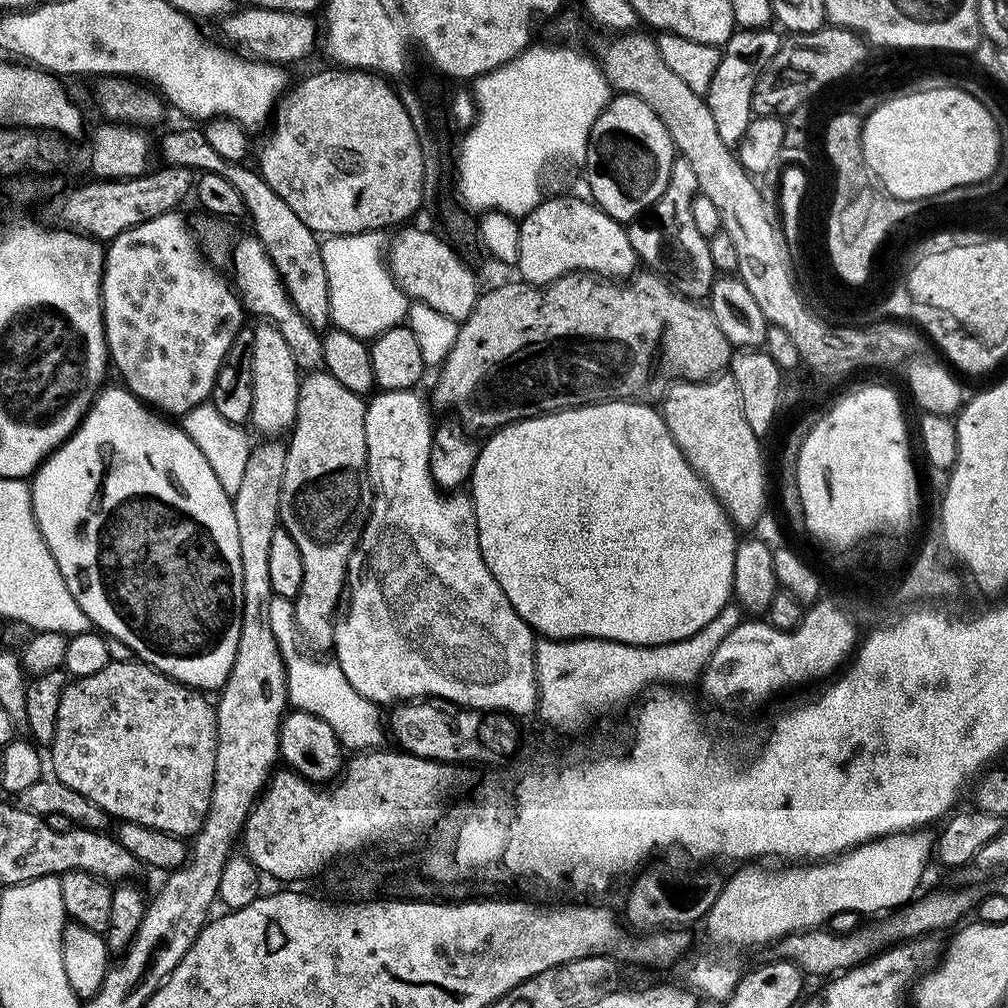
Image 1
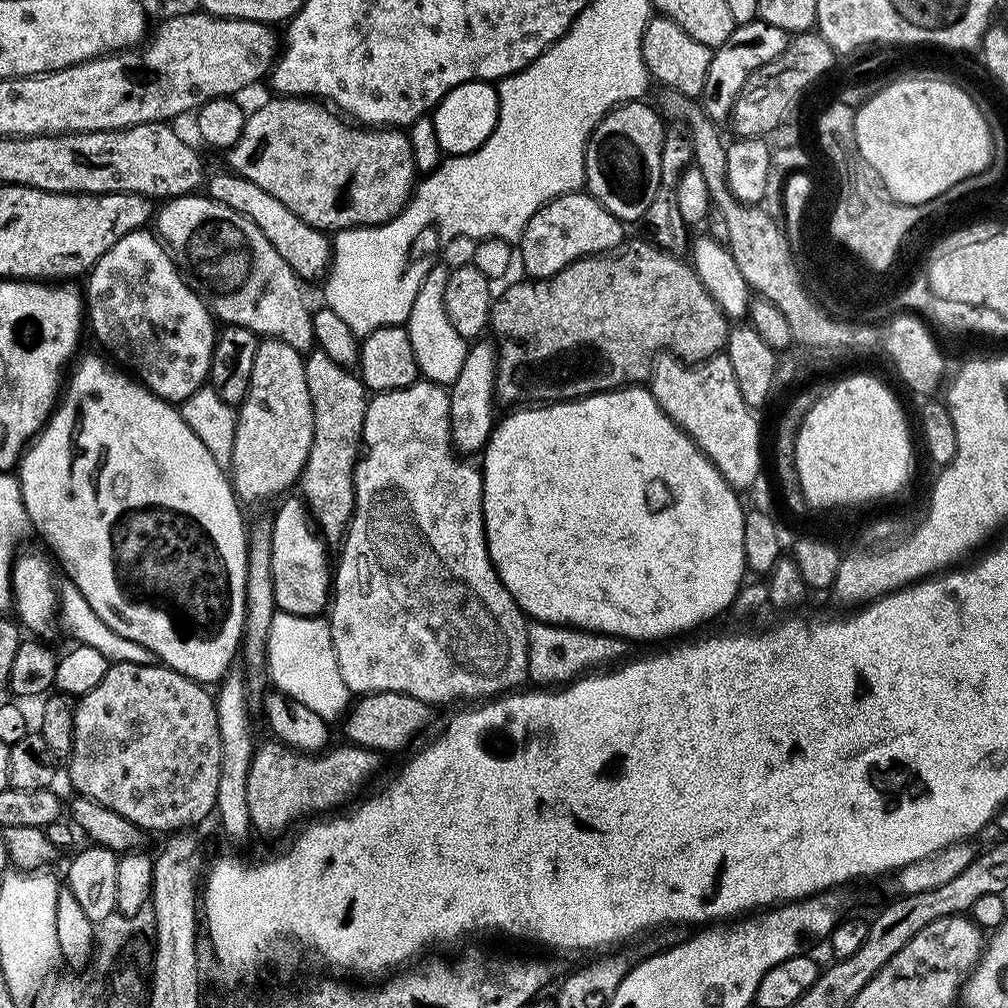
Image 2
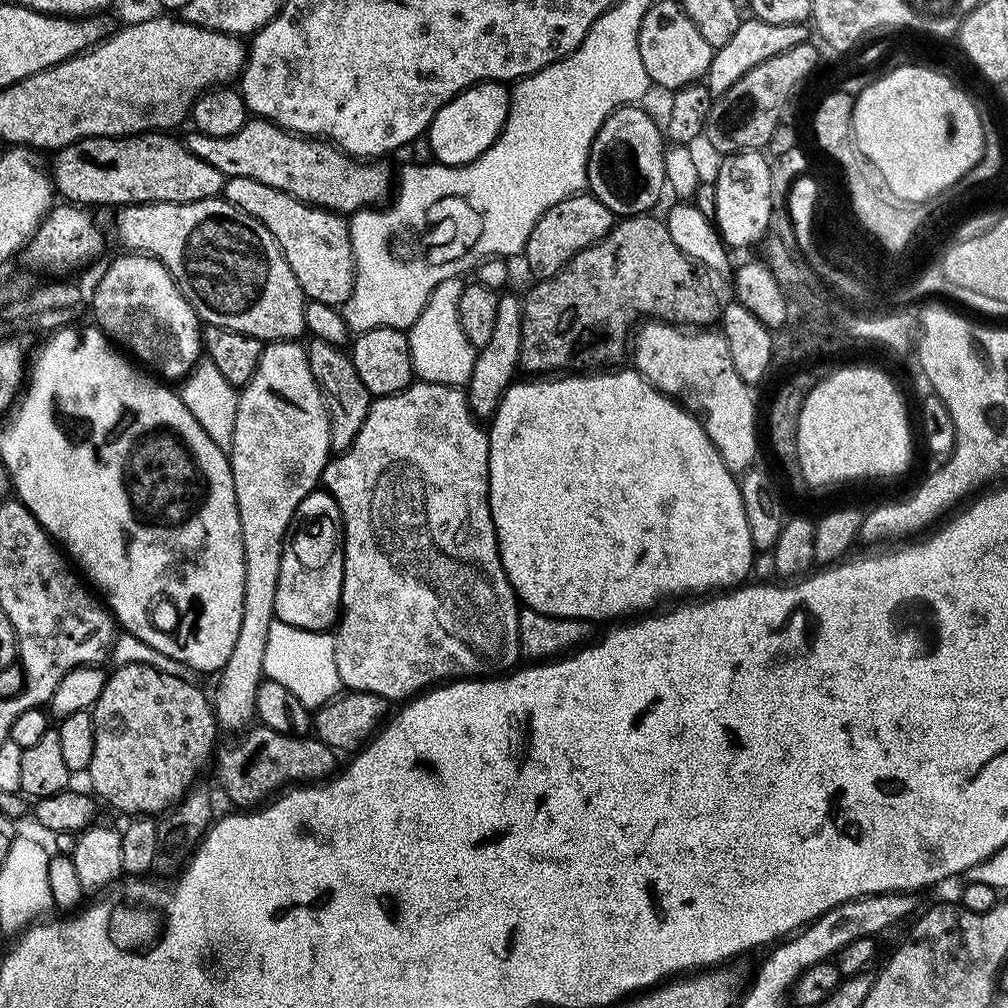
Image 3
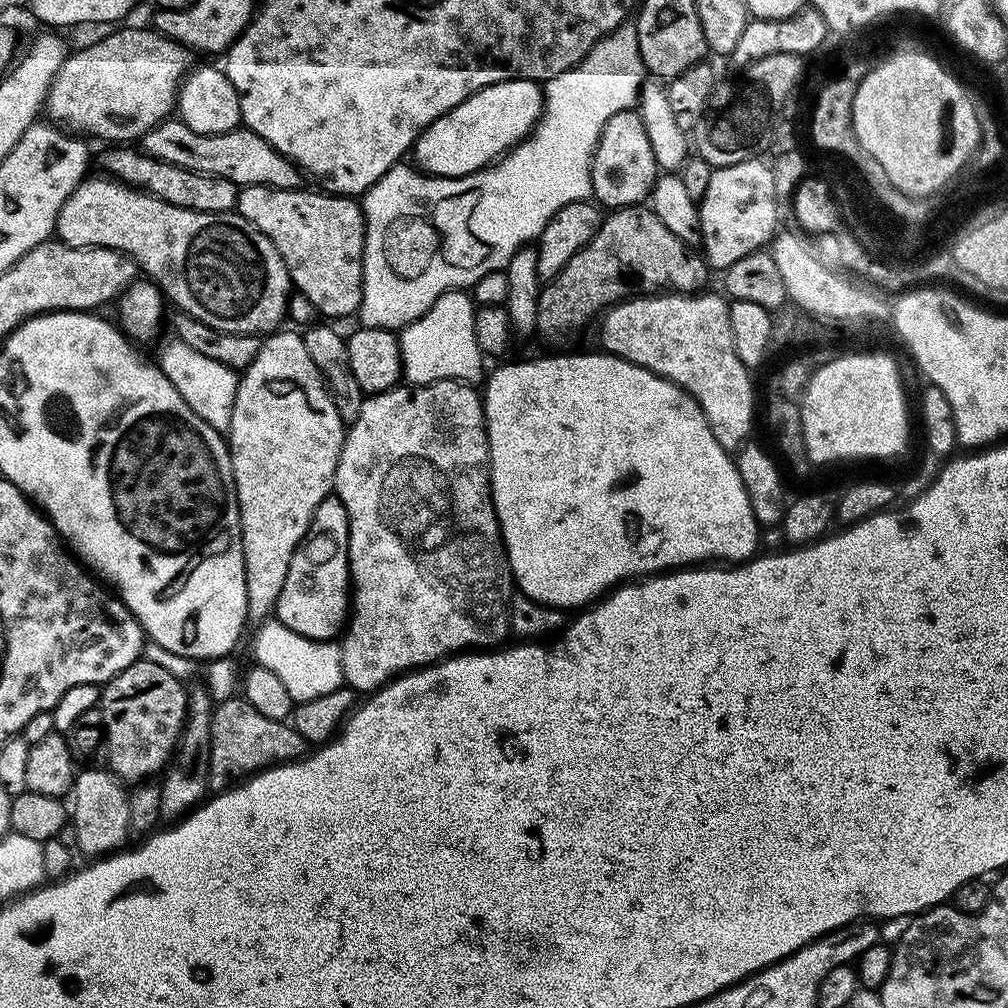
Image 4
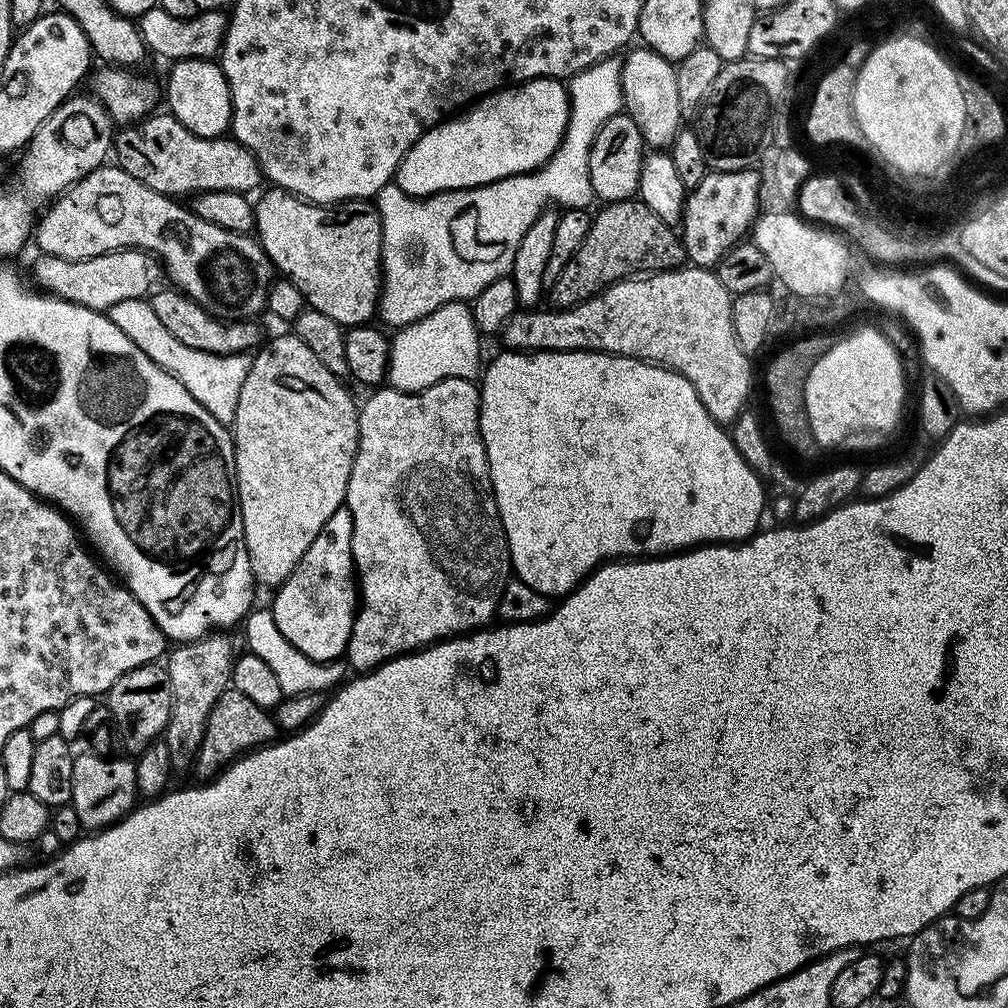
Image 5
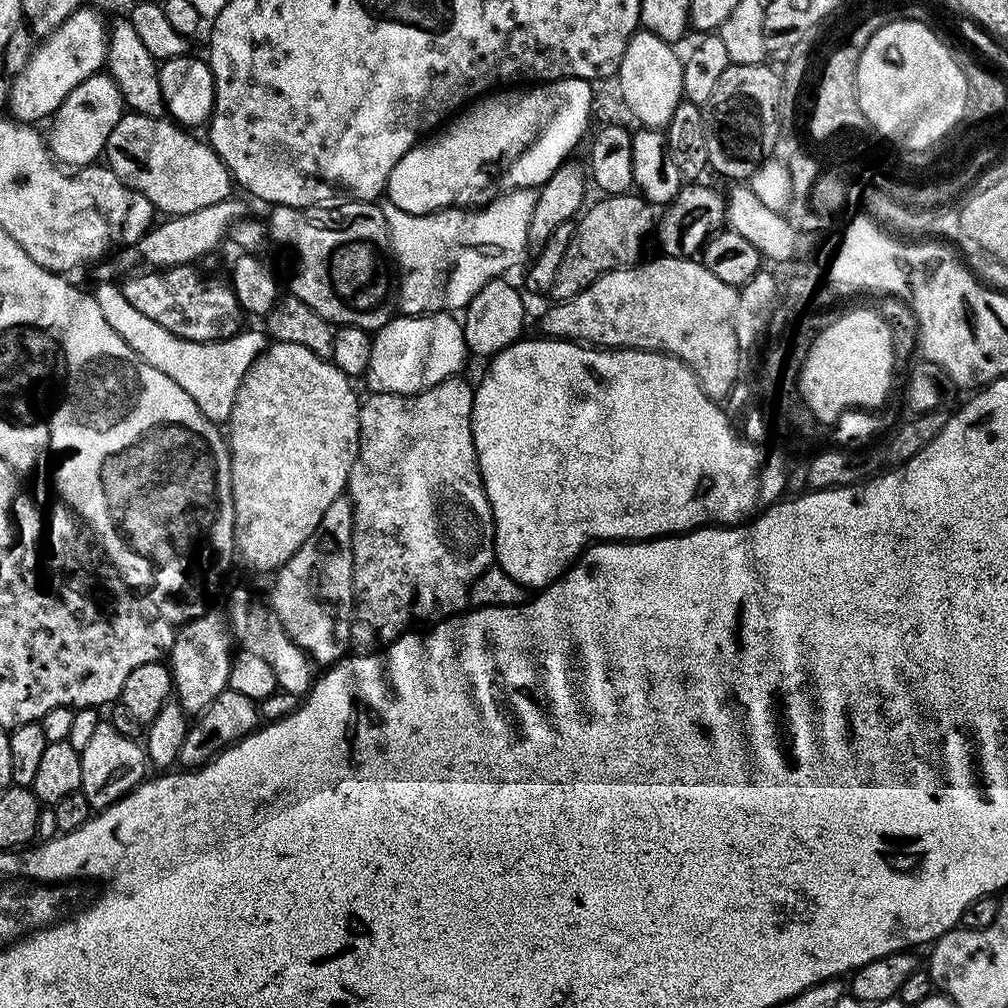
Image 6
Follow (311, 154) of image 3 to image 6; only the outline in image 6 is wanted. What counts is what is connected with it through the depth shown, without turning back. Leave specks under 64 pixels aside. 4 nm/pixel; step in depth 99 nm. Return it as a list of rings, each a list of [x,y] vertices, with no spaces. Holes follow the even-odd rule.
[[[129,111],[110,130],[103,155],[107,167],[127,186],[142,194],[165,217],[192,214],[233,195],[234,179],[211,143],[195,140],[181,125],[168,118],[148,117]]]

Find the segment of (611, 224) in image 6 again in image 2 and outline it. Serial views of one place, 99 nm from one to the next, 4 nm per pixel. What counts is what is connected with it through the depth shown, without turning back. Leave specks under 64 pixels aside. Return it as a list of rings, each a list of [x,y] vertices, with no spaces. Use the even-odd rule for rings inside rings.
[[[641,238],[641,240],[636,240],[631,244],[631,242],[625,243],[623,246],[611,251],[605,252],[603,254],[593,254],[591,256],[581,256],[580,259],[575,260],[573,264],[567,264],[562,270],[558,270],[558,274],[554,274],[550,278],[545,280],[537,280],[535,278],[524,278],[521,284],[512,284],[504,293],[497,295],[495,297],[492,306],[492,318],[490,321],[491,331],[494,333],[496,331],[496,336],[494,335],[495,343],[498,345],[498,351],[496,353],[496,398],[497,401],[502,405],[512,404],[508,406],[543,406],[549,402],[563,402],[566,400],[583,400],[585,396],[593,396],[599,392],[612,392],[615,388],[627,388],[629,386],[640,386],[645,383],[651,377],[652,374],[652,362],[657,356],[664,353],[671,353],[673,356],[677,356],[679,360],[686,360],[689,362],[699,362],[701,360],[708,360],[711,356],[718,356],[724,352],[724,343],[728,340],[728,330],[730,327],[730,321],[727,316],[725,316],[722,309],[718,306],[718,302],[714,302],[714,298],[706,290],[706,286],[702,286],[702,282],[698,278],[695,267],[687,259],[681,258],[675,252],[667,252],[665,248],[659,248],[657,244],[649,242],[647,239]]]

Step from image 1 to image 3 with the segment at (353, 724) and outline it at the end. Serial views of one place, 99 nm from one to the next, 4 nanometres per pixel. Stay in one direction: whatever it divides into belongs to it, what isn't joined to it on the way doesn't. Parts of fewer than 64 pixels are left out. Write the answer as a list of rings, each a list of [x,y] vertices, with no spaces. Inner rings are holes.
[[[275,619],[270,626],[270,638],[266,638],[266,658],[264,659],[264,675],[267,679],[278,682],[298,698],[310,710],[315,710],[330,700],[337,699],[342,685],[338,678],[338,662],[334,662],[336,638],[331,631],[307,632]]]

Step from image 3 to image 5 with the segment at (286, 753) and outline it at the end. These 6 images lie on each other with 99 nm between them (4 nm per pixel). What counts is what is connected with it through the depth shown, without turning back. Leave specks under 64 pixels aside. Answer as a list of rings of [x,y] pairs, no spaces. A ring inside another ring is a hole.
[[[230,686],[224,691],[222,698],[214,702],[214,710],[210,710],[206,734],[202,738],[200,753],[196,755],[195,771],[200,771],[204,778],[215,777],[232,761],[239,760],[249,752],[255,752],[265,744],[273,743],[277,736],[278,729],[273,713],[256,705],[251,698],[246,698],[246,694]]]

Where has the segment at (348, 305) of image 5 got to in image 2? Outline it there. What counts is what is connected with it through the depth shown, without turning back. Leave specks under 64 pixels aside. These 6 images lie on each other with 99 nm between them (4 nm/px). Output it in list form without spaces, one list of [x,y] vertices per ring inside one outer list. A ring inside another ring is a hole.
[[[223,170],[217,176],[209,175],[206,180],[206,194],[214,202],[222,206],[230,206],[238,214],[250,218],[266,238],[270,238],[270,246],[282,254],[285,262],[292,267],[293,272],[301,281],[316,280],[325,275],[332,267],[332,242],[319,228],[310,226],[290,210],[290,206],[282,206],[274,194],[262,190],[262,186],[254,186],[250,178],[242,178],[231,170]]]

